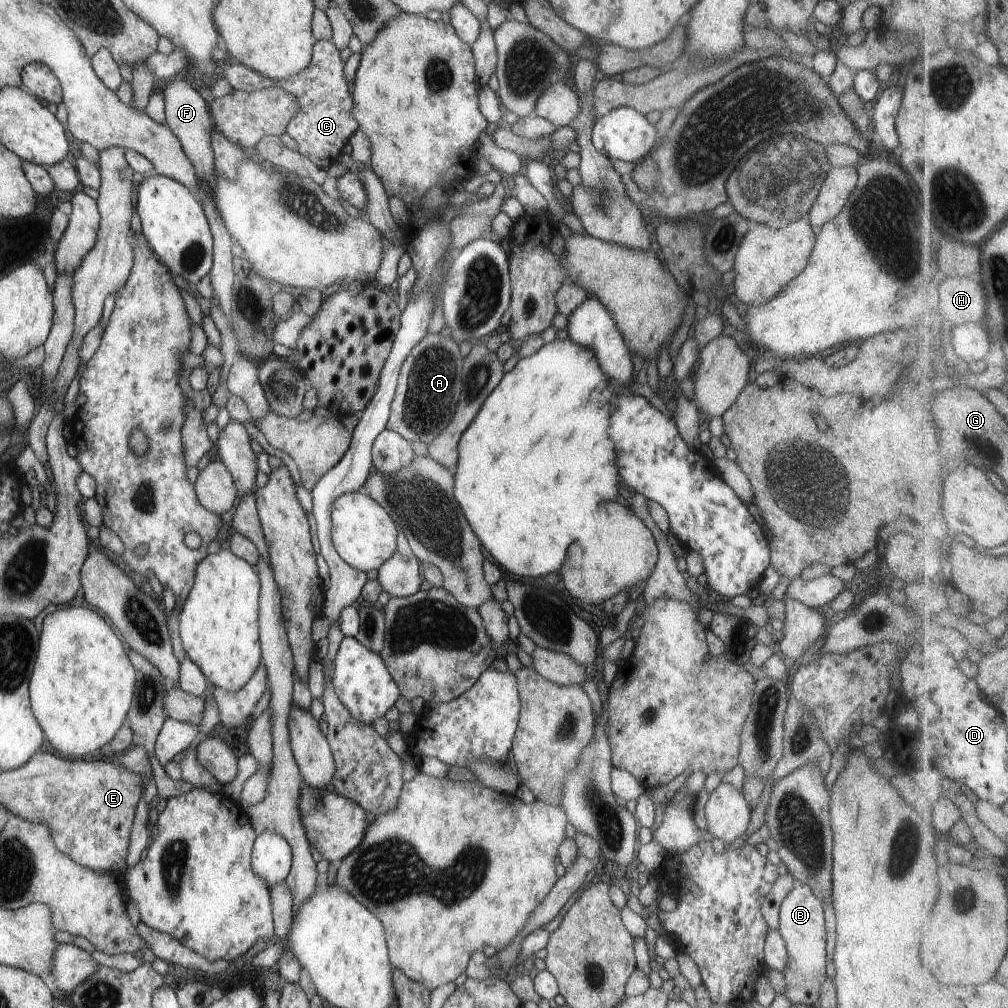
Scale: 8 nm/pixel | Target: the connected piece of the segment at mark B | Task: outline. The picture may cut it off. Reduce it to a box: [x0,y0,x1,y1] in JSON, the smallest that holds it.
[777,883,825,1006]

